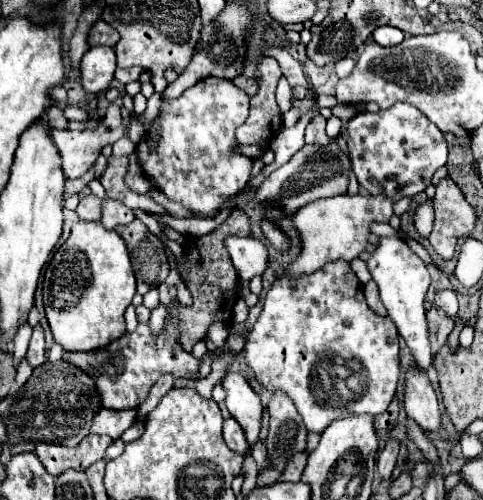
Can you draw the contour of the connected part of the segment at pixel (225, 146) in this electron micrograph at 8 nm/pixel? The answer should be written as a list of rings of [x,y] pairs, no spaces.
[[[204,78],[196,86],[188,88],[180,98],[162,102],[152,128],[158,130],[158,138],[142,136],[136,144],[136,156],[142,168],[142,174],[158,188],[166,198],[184,204],[190,208],[198,218],[216,218],[220,206],[226,204],[232,196],[236,196],[246,182],[250,180],[252,172],[252,158],[236,152],[236,128],[242,126],[248,118],[248,94],[234,86],[234,82],[224,78]]]

